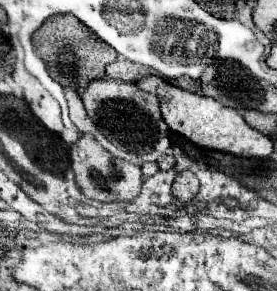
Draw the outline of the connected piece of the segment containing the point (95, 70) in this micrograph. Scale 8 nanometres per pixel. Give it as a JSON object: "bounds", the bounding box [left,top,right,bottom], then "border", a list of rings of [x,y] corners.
{"bounds":[34,16,116,88],"border":[[[54,16],[34,32],[34,50],[46,62],[50,76],[64,88],[86,88],[96,78],[106,78],[104,68],[116,60],[116,52],[100,38],[94,38],[74,16]]]}

